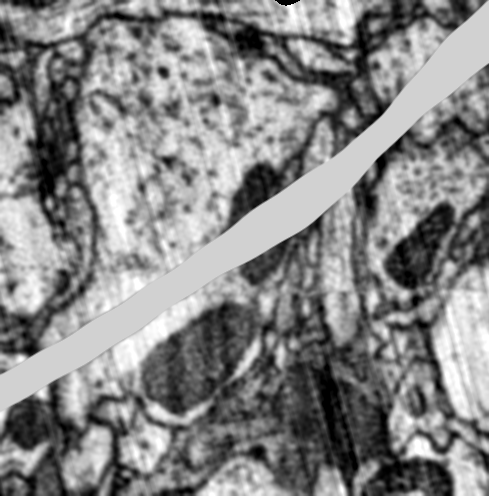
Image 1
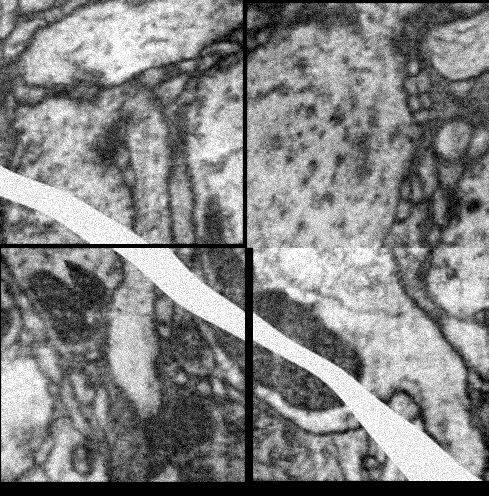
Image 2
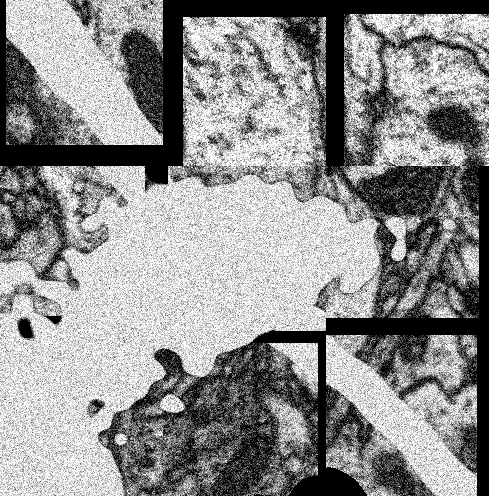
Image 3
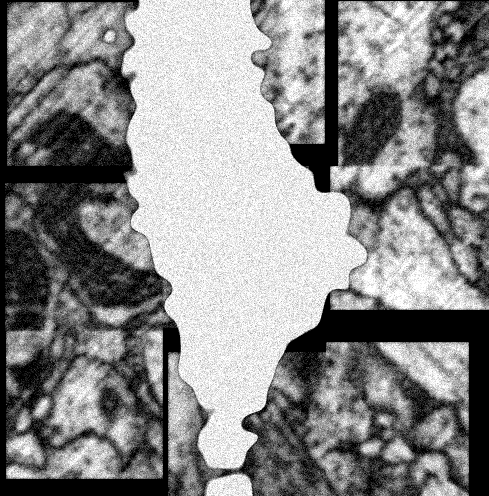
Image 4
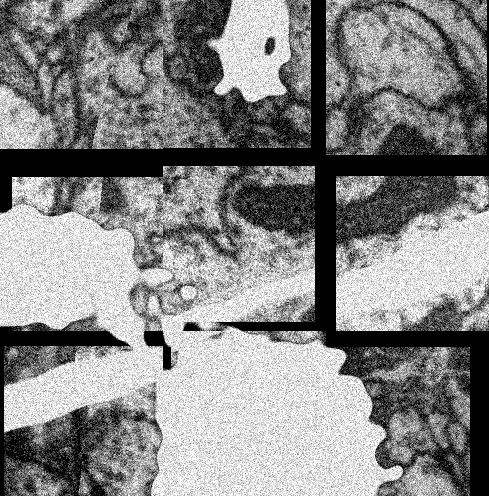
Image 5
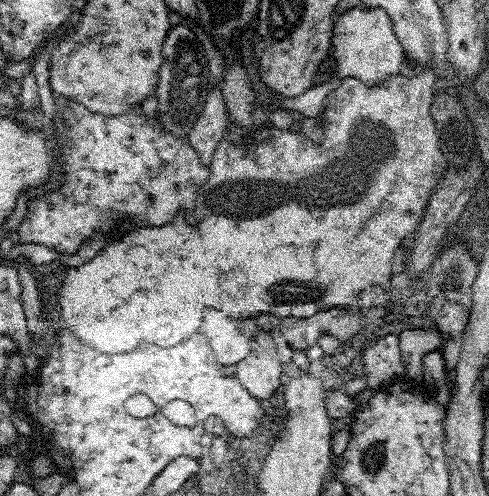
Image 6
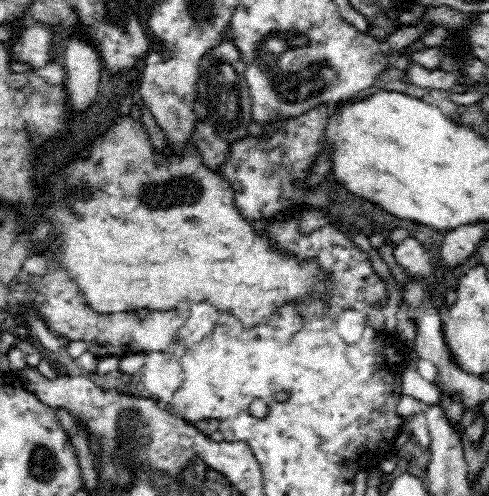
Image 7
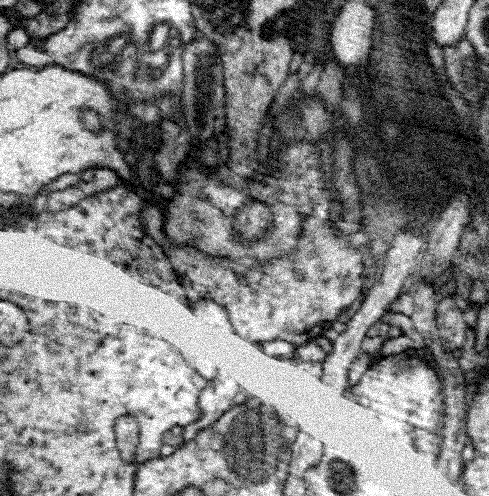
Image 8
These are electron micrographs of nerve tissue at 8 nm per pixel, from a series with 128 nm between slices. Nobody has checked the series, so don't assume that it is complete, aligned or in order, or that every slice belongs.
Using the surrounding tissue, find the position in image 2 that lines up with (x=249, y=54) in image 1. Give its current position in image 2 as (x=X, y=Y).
(x=221, y=74)

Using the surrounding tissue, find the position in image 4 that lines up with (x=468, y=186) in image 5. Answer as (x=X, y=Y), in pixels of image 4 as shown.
(x=39, y=160)

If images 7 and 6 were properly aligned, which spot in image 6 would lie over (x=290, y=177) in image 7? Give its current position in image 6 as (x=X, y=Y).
(x=118, y=188)

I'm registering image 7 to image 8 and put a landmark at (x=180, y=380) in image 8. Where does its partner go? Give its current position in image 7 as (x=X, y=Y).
(x=208, y=367)

